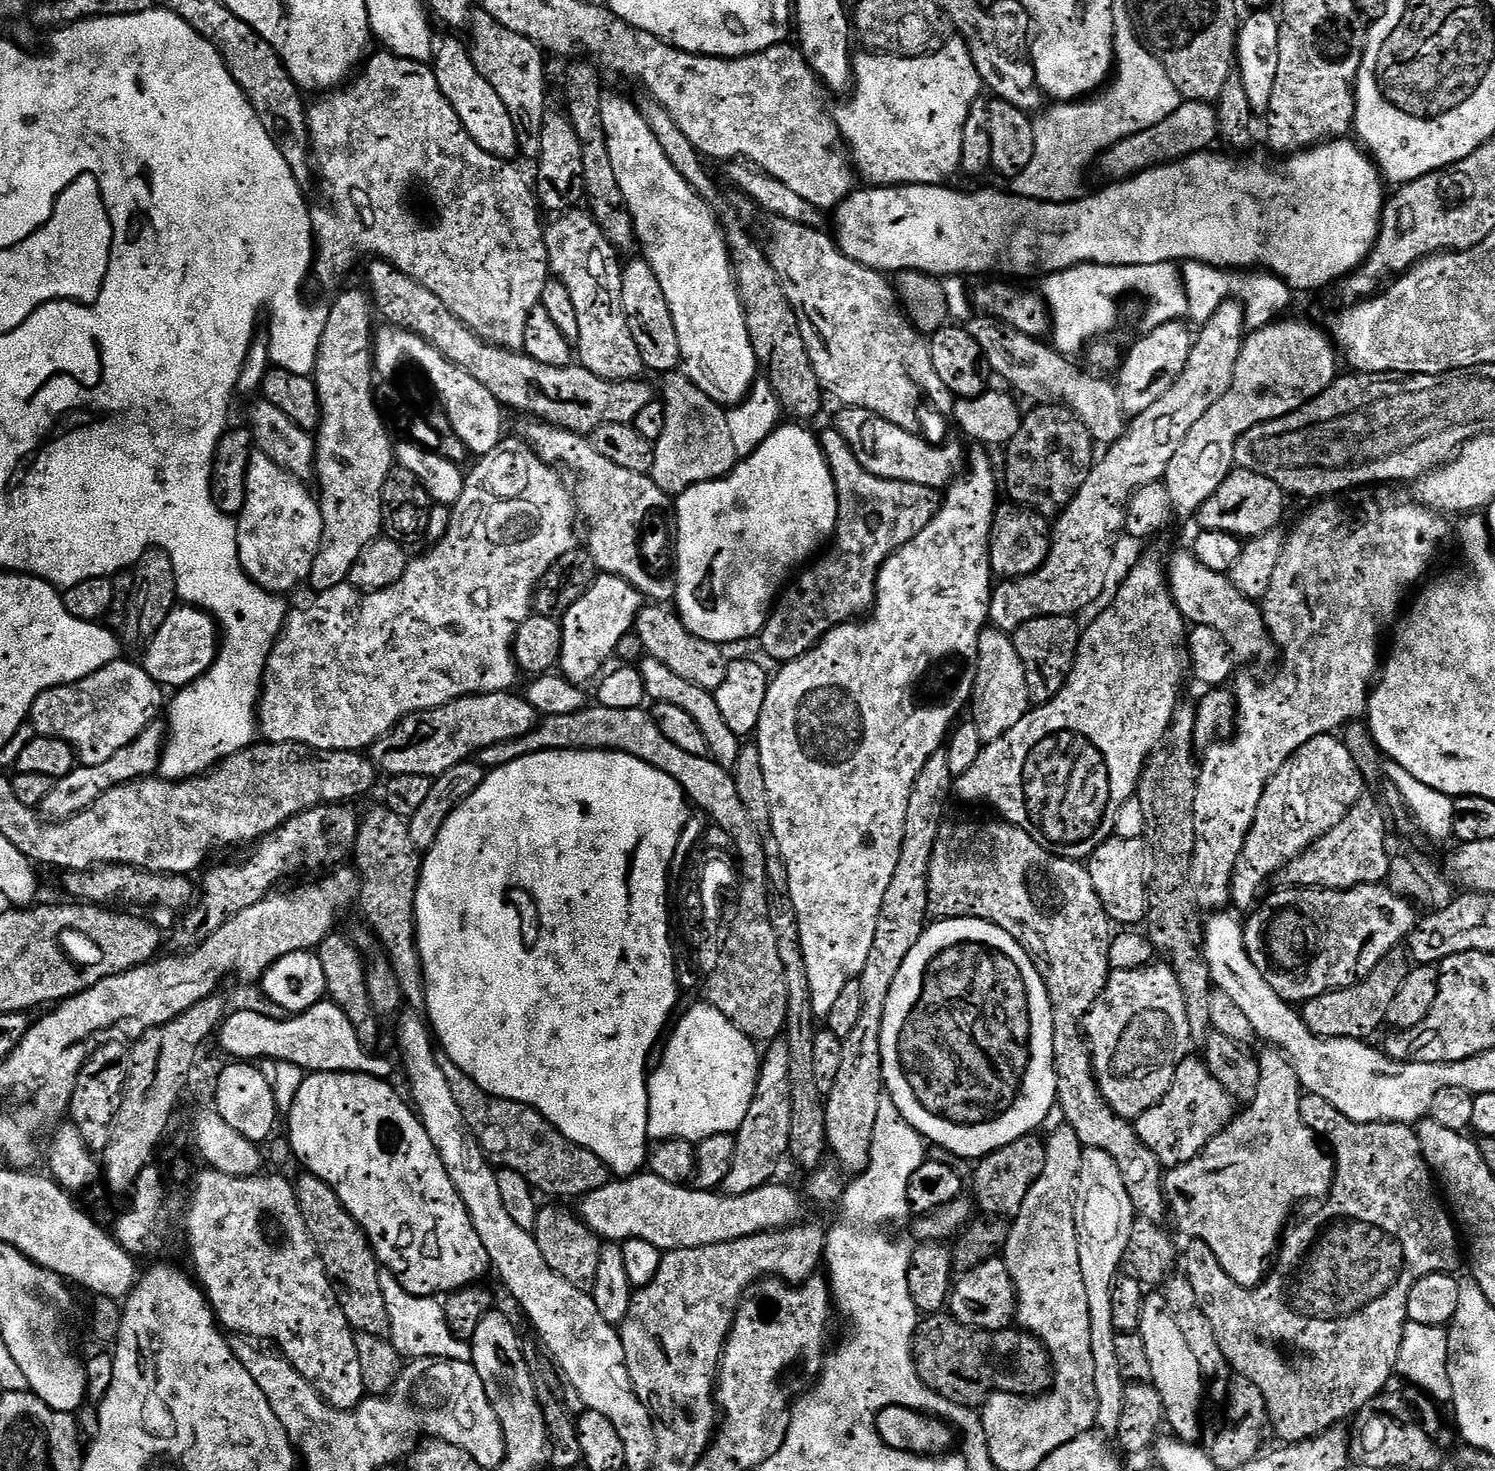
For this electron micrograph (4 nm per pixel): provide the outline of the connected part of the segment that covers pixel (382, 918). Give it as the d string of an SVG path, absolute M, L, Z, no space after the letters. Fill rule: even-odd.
M383 806L372 808L363 813L360 829L356 835L354 849L354 867L360 874L360 899L358 909L364 915L364 920L380 935L380 942L384 946L387 959L392 961L392 969L402 985L407 999L412 1000L411 1007L416 1010L425 1007L424 1001L424 968L420 965L420 951L416 945L416 895L420 881L420 865L422 854L414 846L410 838L407 820L403 820L394 810Z

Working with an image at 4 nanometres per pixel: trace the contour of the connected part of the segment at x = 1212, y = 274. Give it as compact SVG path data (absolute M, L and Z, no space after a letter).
M1187 261L1181 269L1181 276L1187 296L1187 319L1198 328L1203 327L1225 301L1236 299L1244 308L1245 327L1256 331L1281 317L1294 296L1293 289L1283 279L1269 272L1214 268L1209 264Z

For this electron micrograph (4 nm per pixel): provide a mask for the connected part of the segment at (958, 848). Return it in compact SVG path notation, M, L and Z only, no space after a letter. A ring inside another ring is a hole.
M991 819L960 820L957 824L945 822L941 826L928 875L928 911L936 920L957 920L967 916L975 920L989 920L994 926L1006 930L1010 938L1017 940L1028 951L1052 1003L1056 1099L1059 1111L1064 1111L1063 1123L1072 1127L1085 1148L1106 1150L1106 1154L1118 1162L1118 1170L1122 1170L1122 1178L1126 1182L1126 1194L1130 1194L1130 1202L1134 1202L1140 1216L1163 1221L1163 1216L1169 1215L1168 1202L1164 1198L1165 1169L1150 1146L1138 1138L1135 1123L1116 1113L1100 1093L1100 1083L1092 1068L1092 1053L1082 1031L1084 1015L1092 1011L1094 1002L1108 984L1114 925L1108 919L1094 890L1094 882L1090 882L1090 874L1081 861L1055 856L1034 842L1026 830L1006 820Z

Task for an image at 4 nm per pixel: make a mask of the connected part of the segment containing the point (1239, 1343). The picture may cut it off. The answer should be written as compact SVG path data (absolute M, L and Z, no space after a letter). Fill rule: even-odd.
M1311 1094L1301 1095L1300 1109L1306 1126L1310 1126L1315 1130L1317 1136L1326 1141L1327 1147L1336 1162L1336 1176L1332 1180L1332 1191L1319 1205L1321 1208L1309 1220L1304 1220L1301 1224L1296 1225L1293 1223L1283 1233L1282 1243L1278 1248L1278 1259L1269 1271L1264 1283L1259 1284L1257 1288L1238 1286L1238 1282L1234 1282L1234 1278L1230 1278L1230 1274L1226 1274L1226 1270L1218 1262L1218 1258L1214 1258L1214 1250L1210 1250L1210 1246L1205 1244L1200 1244L1197 1247L1196 1256L1190 1257L1185 1262L1184 1267L1182 1264L1182 1272L1193 1284L1200 1310L1204 1312L1210 1326L1213 1327L1217 1345L1221 1347L1222 1353L1225 1354L1231 1364L1231 1371L1237 1377L1249 1380L1260 1391L1268 1407L1271 1431L1273 1433L1276 1431L1277 1438L1285 1445L1300 1444L1303 1440L1313 1440L1314 1437L1321 1436L1326 1430L1351 1421L1357 1412L1360 1412L1369 1402L1376 1399L1389 1387L1387 1384L1392 1380L1392 1372L1394 1376L1397 1371L1396 1363L1402 1346L1404 1325L1409 1323L1408 1299L1410 1298L1410 1290L1422 1278L1426 1278L1435 1272L1455 1273L1457 1271L1455 1268L1460 1264L1460 1252L1462 1256L1462 1240L1458 1235L1457 1225L1454 1223L1449 1209L1442 1203L1441 1193L1434 1183L1434 1173L1422 1154L1422 1146L1418 1142L1416 1129L1413 1125L1382 1122L1381 1120L1378 1122L1354 1122L1350 1118L1346 1118L1346 1114L1334 1110L1334 1106L1330 1106L1330 1102L1326 1102L1326 1098L1318 1098ZM1264 1340L1281 1340L1284 1344L1293 1344L1298 1351L1305 1352L1312 1359L1312 1365L1309 1368L1291 1368L1288 1365L1287 1358L1274 1345L1267 1344Z

